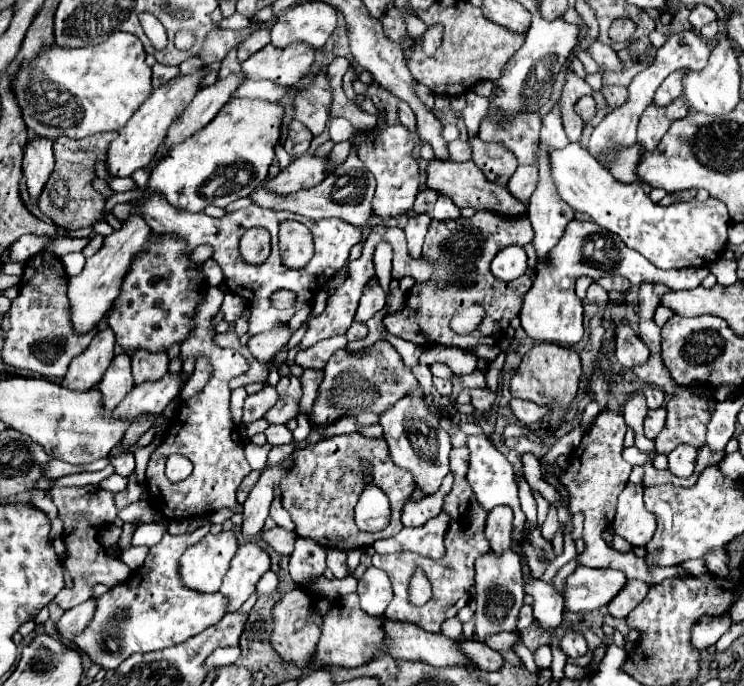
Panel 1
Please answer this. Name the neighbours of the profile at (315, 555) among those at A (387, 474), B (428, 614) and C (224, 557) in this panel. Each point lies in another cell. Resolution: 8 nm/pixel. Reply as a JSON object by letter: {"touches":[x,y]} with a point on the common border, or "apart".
{"A":{"touches":[312,540]},"B":"apart","C":"apart"}

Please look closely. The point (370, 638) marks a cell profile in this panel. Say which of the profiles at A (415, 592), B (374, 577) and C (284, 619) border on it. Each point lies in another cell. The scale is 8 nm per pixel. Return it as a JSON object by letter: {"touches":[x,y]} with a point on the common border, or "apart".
{"A":"apart","B":{"touches":[362,609]},"C":{"touches":[316,645]}}

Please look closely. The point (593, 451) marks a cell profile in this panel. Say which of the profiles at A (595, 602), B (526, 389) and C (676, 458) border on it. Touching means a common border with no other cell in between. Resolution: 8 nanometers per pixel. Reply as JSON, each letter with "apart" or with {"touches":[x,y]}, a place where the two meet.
{"A":{"touches":[606,567]},"B":"apart","C":"apart"}

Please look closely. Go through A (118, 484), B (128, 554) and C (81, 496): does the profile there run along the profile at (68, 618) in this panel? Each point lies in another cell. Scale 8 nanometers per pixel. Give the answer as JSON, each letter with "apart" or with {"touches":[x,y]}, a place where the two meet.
{"A":"apart","B":"apart","C":{"touches":[78,604]}}

